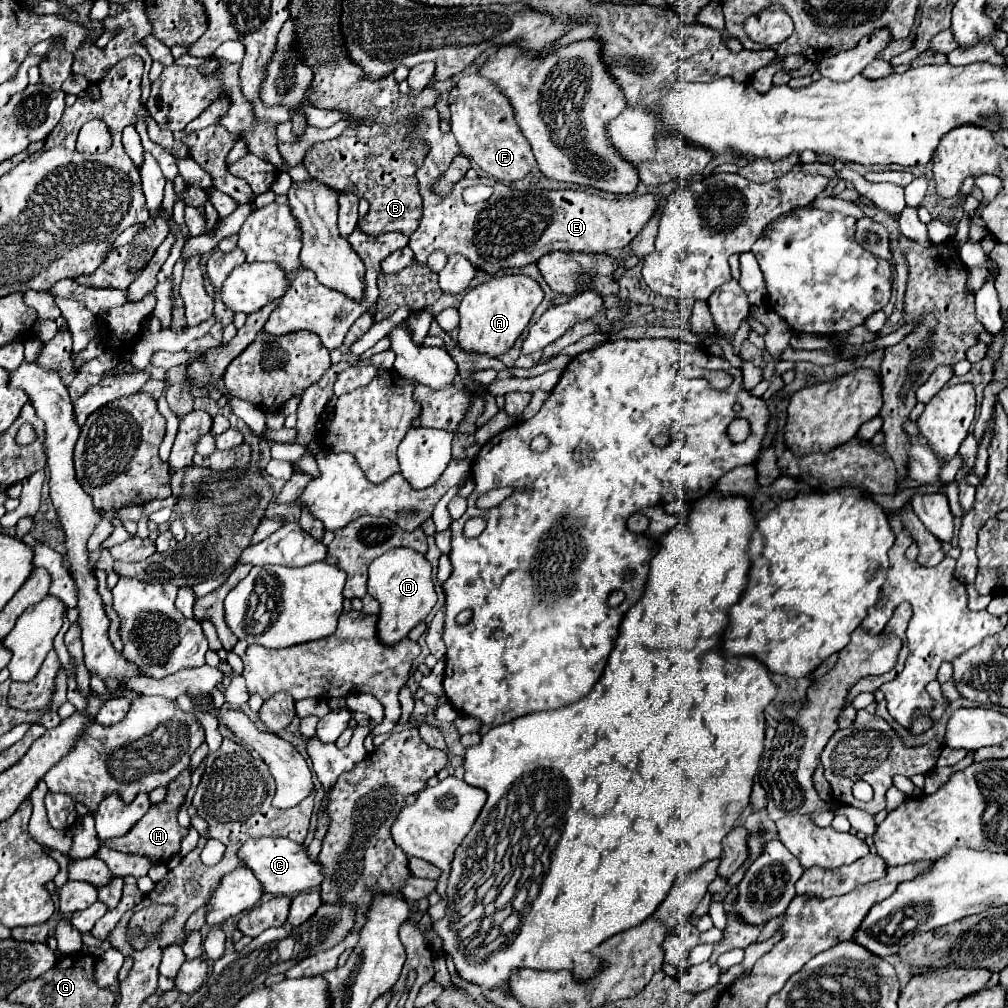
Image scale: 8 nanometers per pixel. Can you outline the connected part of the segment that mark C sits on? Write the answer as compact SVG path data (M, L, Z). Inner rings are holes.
M257 838L245 842L239 850L239 858L247 868L255 872L263 890L275 896L293 896L293 892L303 894L309 890L319 890L319 886L323 884L323 868L319 866L319 860L311 860L305 846L295 844L287 838Z

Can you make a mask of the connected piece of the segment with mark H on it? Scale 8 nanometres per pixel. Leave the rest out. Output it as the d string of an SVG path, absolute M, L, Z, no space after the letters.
M187 768L183 774L179 774L179 778L175 778L175 782L171 782L171 786L167 786L165 800L159 802L159 804L153 804L151 810L147 810L147 814L127 834L123 834L119 838L111 838L111 842L101 842L101 846L113 848L113 850L123 852L123 854L145 856L145 858L149 858L149 860L153 860L157 864L165 864L173 854L179 852L179 844L189 832L189 828L179 826L177 814L179 814L179 808L185 804L187 792L191 788L191 772L193 770Z

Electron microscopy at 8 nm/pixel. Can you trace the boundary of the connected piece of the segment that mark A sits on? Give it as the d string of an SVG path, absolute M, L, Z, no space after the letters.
M521 274L489 278L487 282L469 288L463 294L463 302L459 306L461 314L459 346L469 352L487 352L489 356L499 356L507 352L529 324L541 300L543 300L541 286L531 276Z

